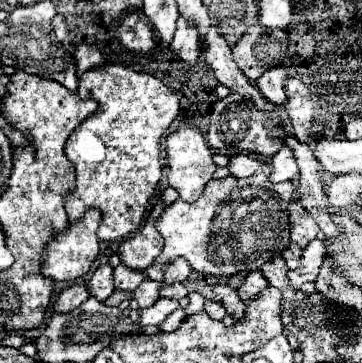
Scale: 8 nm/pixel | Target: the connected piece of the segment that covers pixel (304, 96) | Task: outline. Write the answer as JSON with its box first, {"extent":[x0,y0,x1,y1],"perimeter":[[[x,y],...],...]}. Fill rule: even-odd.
{"extent":[286,78,316,142],"perimeter":[[[288,78],[286,80],[286,94],[288,94],[286,110],[288,110],[290,122],[294,126],[294,134],[300,142],[310,142],[312,140],[316,96],[298,78]]]}

